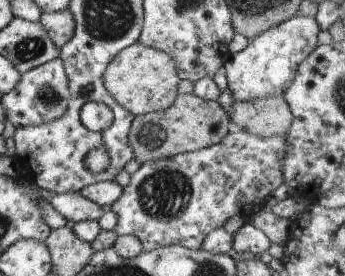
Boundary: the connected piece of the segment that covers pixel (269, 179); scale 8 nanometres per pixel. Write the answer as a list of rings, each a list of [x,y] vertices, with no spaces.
[[[242,129],[228,133],[219,144],[163,160],[147,161],[130,176],[121,196],[112,204],[112,211],[118,218],[115,232],[118,236],[136,236],[145,252],[171,245],[181,245],[192,251],[201,249],[204,238],[212,230],[221,229],[233,216],[246,215],[251,203],[269,198],[284,183],[282,160],[286,148],[283,137],[264,139]]]

